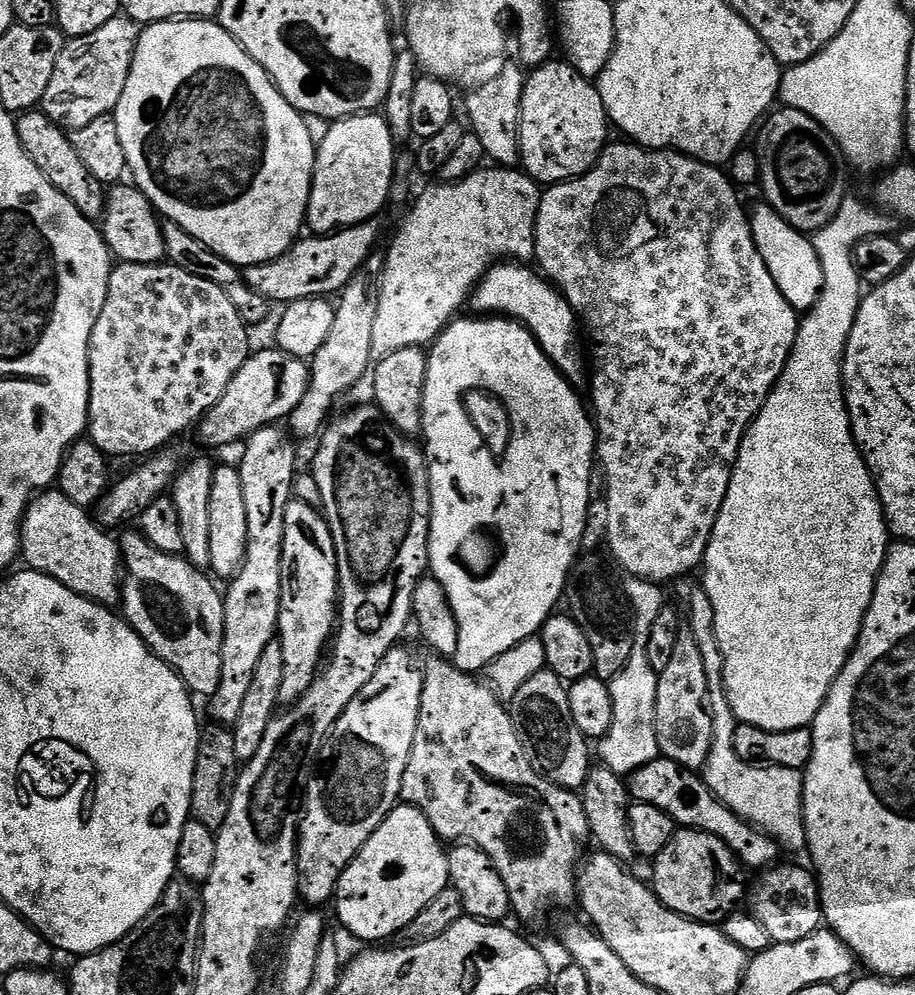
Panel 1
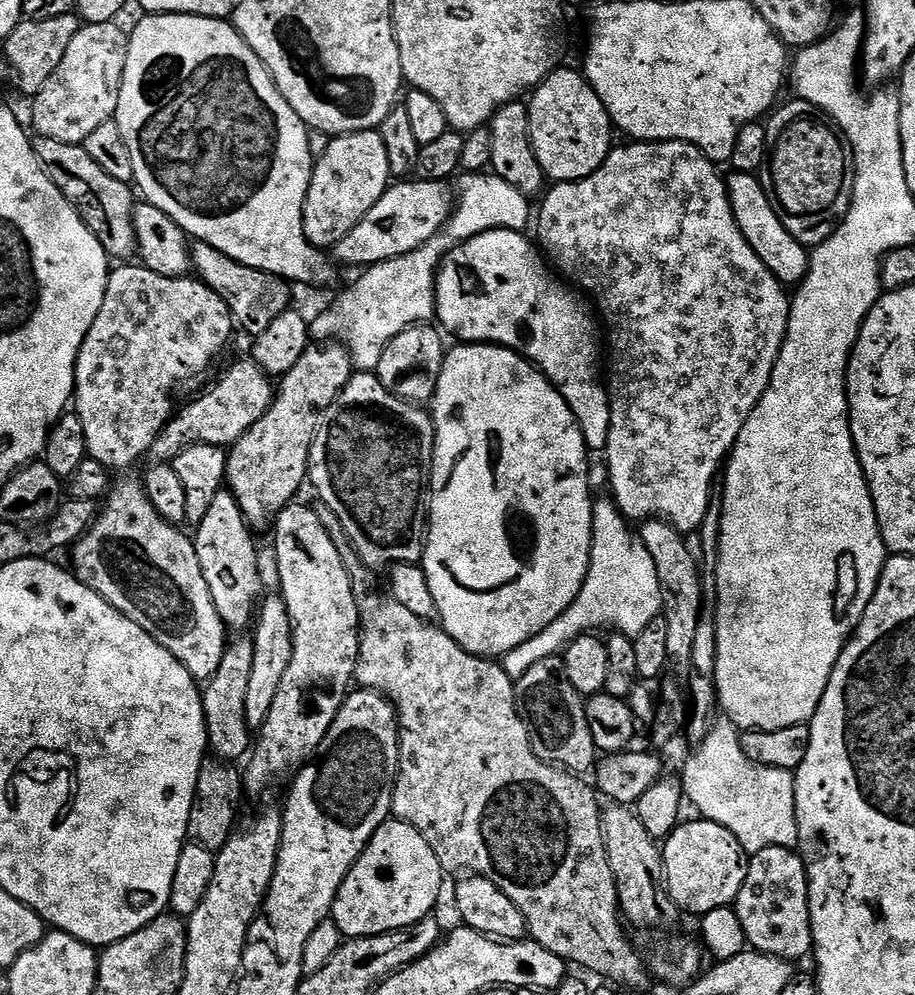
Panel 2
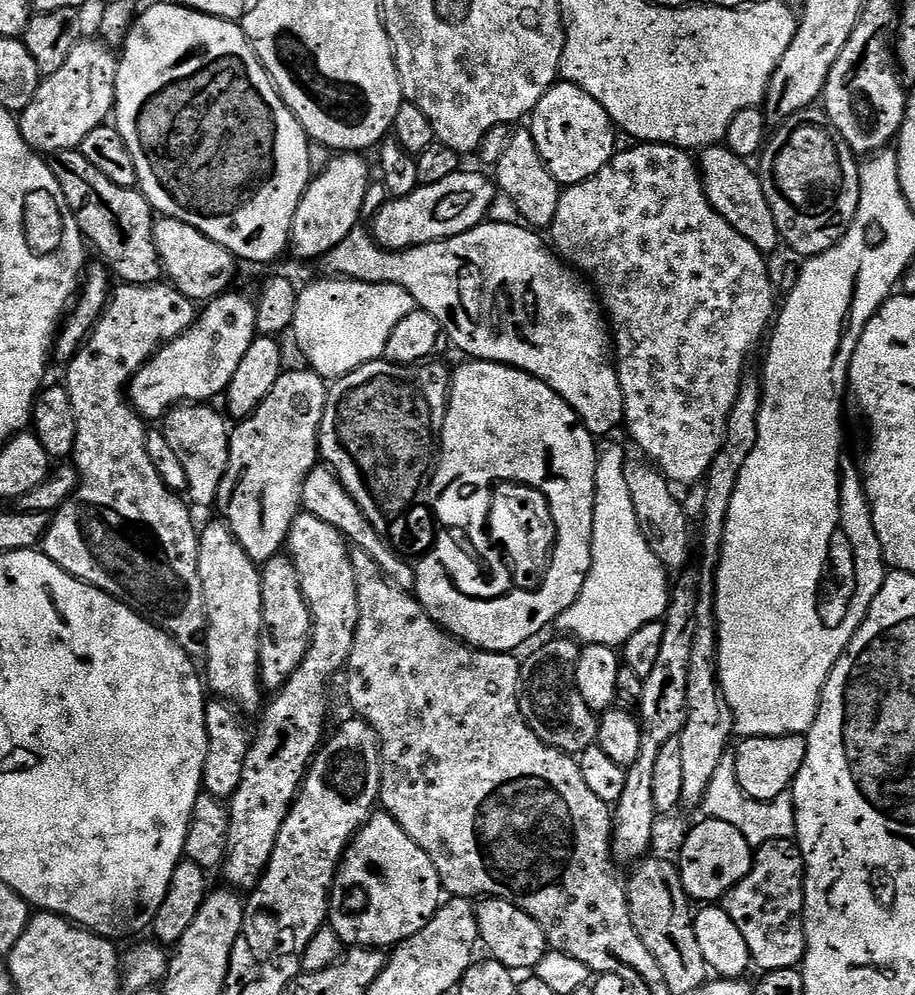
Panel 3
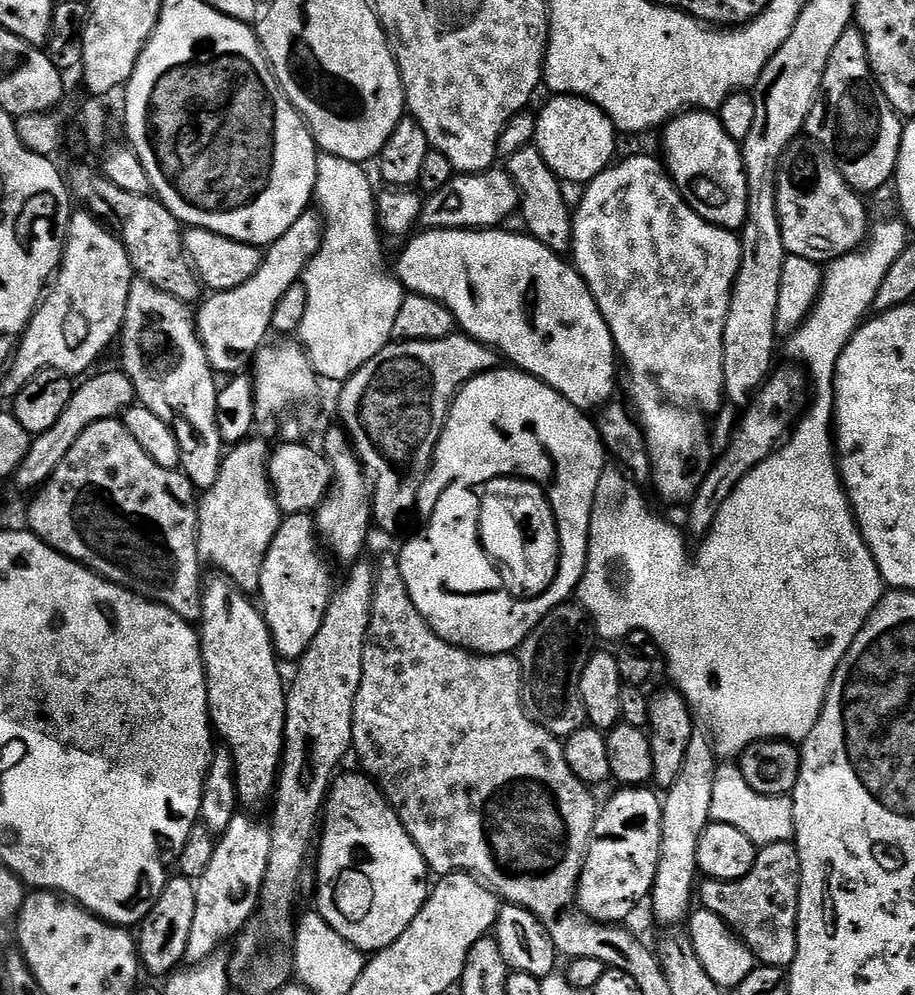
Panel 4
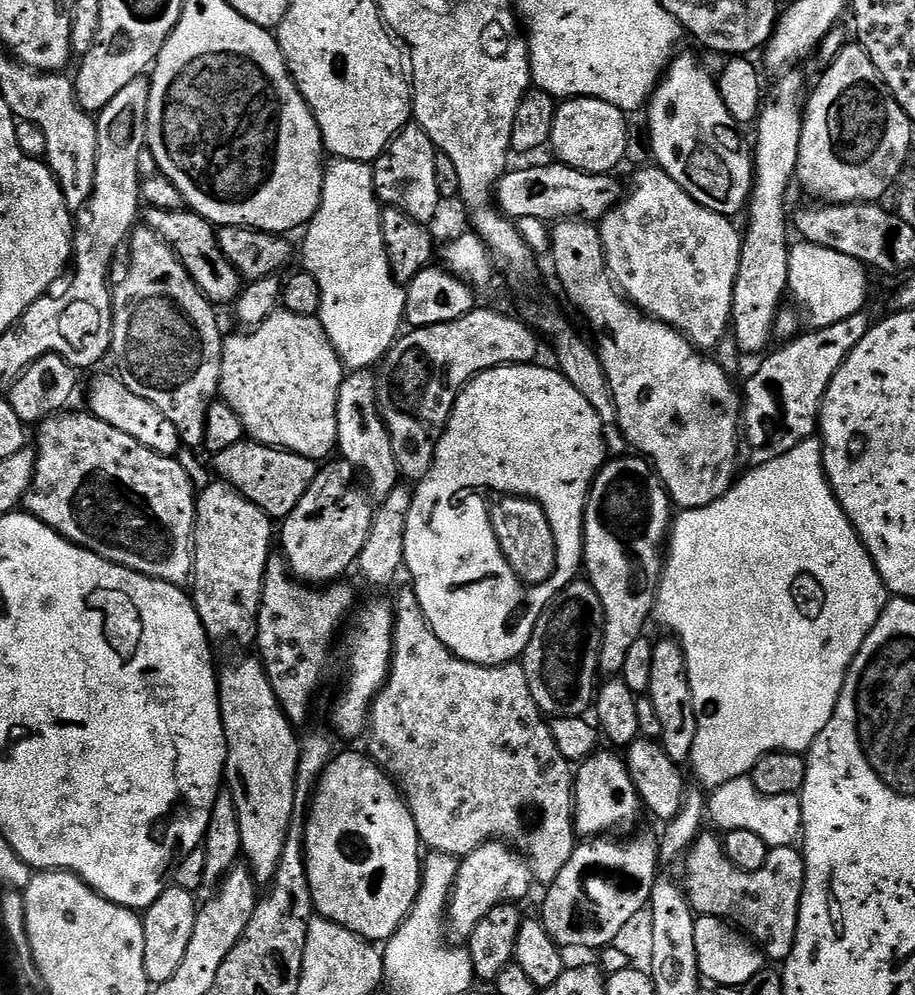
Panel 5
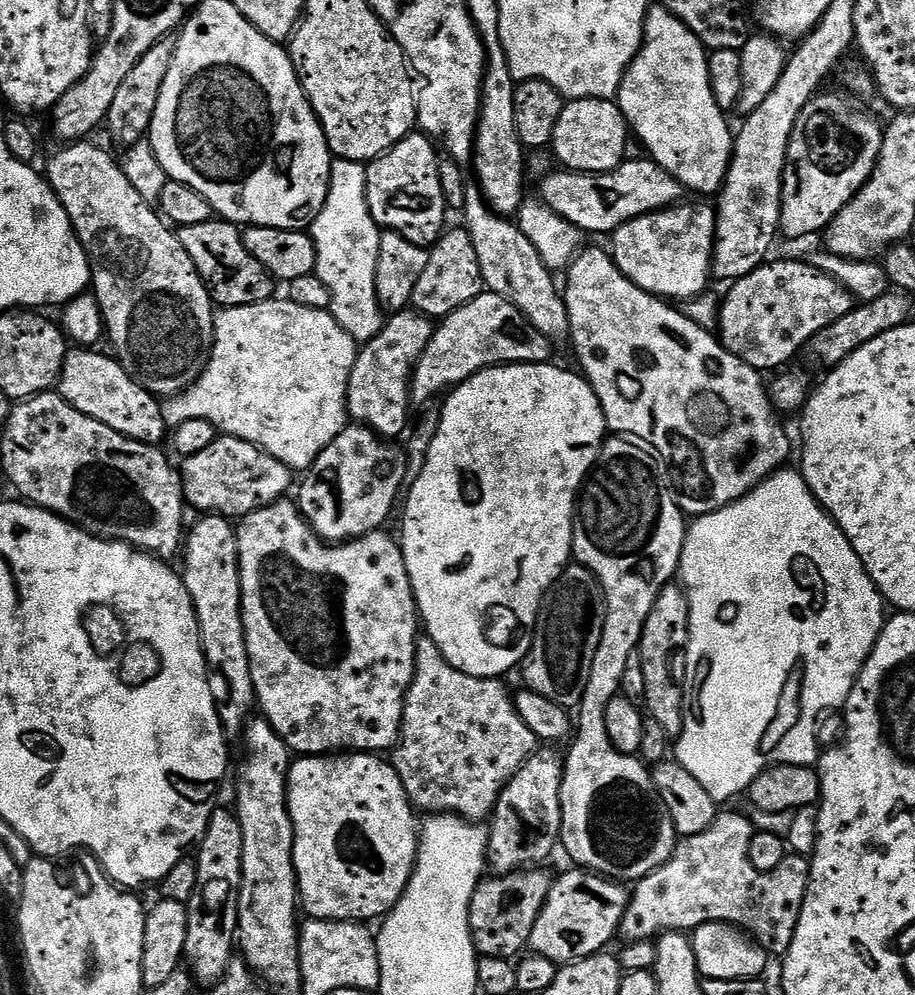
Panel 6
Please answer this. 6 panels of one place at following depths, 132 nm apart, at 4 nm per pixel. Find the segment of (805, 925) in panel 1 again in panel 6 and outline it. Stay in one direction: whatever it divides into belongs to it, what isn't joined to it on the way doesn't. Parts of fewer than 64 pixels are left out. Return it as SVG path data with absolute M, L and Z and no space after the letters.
M721 811L705 832L683 837L672 857L635 885L636 892L634 888L620 923L622 936L628 940L644 940L647 936L656 938L666 932L694 930L703 924L731 924L747 932L765 952L776 958L783 957L794 938L812 870L805 857L803 860L795 854L785 856L782 866L769 872L754 870L748 857L753 831L754 825L745 813L743 816L740 812Z

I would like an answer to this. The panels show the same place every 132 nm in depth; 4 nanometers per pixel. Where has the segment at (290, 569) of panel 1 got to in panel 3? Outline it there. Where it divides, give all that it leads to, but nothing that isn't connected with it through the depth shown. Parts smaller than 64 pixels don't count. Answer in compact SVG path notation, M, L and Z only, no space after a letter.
M297 518L288 535L286 552L296 568L312 615L312 642L306 658L302 658L302 666L294 670L290 682L269 699L272 700L269 704L267 701L259 717L260 725L256 732L254 728L248 745L242 782L230 801L230 838L222 875L236 890L255 888L260 875L268 869L282 822L286 822L300 785L326 736L324 715L328 712L328 683L345 671L358 626L358 594L346 537L330 526L330 522Z

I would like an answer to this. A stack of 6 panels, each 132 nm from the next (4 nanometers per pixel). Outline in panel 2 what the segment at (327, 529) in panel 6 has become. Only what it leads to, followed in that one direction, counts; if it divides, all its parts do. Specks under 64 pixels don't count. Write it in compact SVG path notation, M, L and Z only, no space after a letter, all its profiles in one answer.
M265 595L261 599L258 613L254 618L255 628L256 633L251 633L250 636L254 646L254 667L250 670L250 683L246 685L246 722L249 728L258 730L266 722L266 714L270 714L270 706L274 706L278 685L282 682L287 668L290 667L290 658L294 654L292 619L286 610L283 596Z

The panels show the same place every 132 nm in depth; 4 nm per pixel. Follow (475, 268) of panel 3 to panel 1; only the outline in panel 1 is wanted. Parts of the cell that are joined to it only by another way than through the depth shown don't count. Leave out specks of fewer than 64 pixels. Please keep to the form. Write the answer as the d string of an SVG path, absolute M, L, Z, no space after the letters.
M501 262L492 265L485 272L479 284L472 290L470 297L470 308L476 314L495 314L503 316L510 320L518 320L524 327L529 328L535 334L536 340L542 346L542 350L550 357L552 364L562 373L574 386L580 386L585 383L586 372L584 376L584 360L586 364L586 352L580 349L580 336L578 331L578 317L576 311L568 304L568 300L559 292L539 271L531 272L528 266L520 262Z

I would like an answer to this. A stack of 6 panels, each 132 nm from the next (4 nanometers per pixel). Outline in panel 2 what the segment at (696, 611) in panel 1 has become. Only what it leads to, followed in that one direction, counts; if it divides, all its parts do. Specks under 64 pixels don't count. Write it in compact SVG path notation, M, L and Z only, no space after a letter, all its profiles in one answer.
M720 718L708 737L695 745L696 753L685 762L684 772L682 771L687 803L693 804L703 819L718 822L718 826L726 826L726 830L730 830L730 834L734 834L734 838L742 842L744 851L749 854L761 852L770 846L795 849L800 843L796 821L796 777L792 772L781 768L750 762L750 758L742 754L740 738L741 733L736 725L727 718Z

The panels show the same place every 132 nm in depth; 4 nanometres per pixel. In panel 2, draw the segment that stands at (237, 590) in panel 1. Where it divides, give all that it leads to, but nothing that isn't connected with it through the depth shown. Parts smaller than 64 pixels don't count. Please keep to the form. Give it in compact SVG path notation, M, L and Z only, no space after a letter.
M233 639L222 654L222 662L218 665L218 670L213 674L211 680L203 685L202 695L208 746L211 755L217 760L243 761L253 747L254 732L246 722L246 685L250 683L250 670L253 667L254 646L251 639Z

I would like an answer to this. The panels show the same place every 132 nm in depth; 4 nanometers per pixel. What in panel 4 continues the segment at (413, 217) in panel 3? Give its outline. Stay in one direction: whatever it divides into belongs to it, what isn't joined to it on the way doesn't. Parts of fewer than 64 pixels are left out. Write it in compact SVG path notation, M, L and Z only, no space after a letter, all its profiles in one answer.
M489 170L456 174L442 190L425 199L420 224L429 228L459 228L461 230L492 230L503 225L505 218L517 215L520 190L509 178L507 171Z

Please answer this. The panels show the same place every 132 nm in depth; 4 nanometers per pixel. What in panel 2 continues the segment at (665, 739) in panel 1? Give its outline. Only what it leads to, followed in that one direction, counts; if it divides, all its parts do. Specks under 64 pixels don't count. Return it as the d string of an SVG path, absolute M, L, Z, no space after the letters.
M665 520L643 521L639 525L638 535L646 546L651 571L661 587L661 613L666 618L666 650L669 661L673 665L691 665L700 625L700 607L705 601L701 565L694 552L692 557L692 552L684 541L687 539Z

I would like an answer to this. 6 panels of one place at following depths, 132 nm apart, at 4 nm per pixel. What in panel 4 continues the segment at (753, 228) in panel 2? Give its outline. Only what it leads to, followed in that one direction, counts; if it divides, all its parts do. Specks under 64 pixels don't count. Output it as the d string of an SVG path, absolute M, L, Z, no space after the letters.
M685 110L664 125L662 135L663 163L685 202L706 222L729 230L743 228L748 213L744 154L738 141L726 134L719 115L708 110Z

